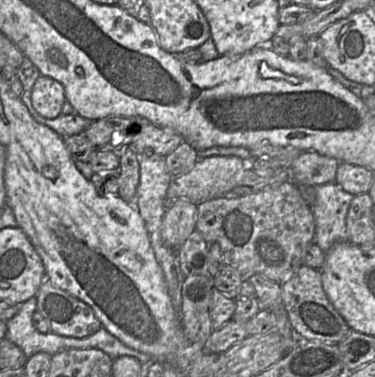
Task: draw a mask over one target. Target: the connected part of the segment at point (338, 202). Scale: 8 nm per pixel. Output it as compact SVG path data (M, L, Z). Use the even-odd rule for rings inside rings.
M336 181L315 185L315 200L311 206L315 218L314 242L326 253L338 242L348 241L346 217L355 197Z

